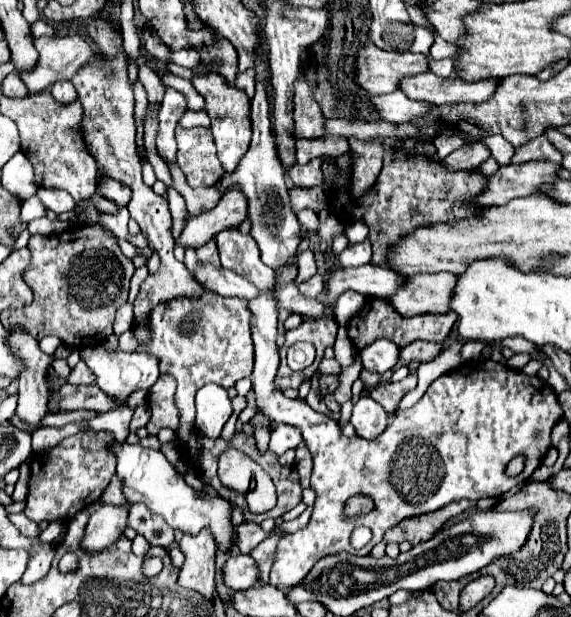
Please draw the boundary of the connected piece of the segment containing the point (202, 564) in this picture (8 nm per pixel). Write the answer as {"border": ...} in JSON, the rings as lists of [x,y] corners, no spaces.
{"border":[[[209,532],[183,536],[179,544],[185,562],[179,570],[179,586],[199,592],[205,600],[215,596],[215,544]]]}

